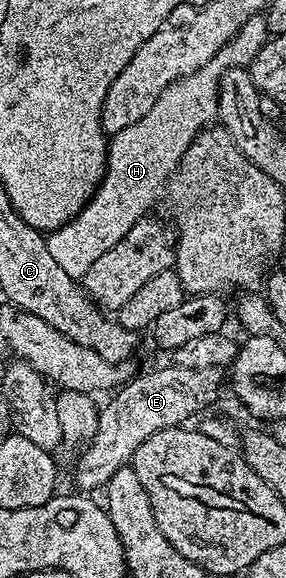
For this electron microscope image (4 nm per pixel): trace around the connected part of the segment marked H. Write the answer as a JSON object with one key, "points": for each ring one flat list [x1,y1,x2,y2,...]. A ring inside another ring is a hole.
{"points":[[258,17,250,19,229,43,223,45,220,53,208,61,208,65,168,85,168,89,160,93,156,105,152,105,152,109,148,109,148,113,140,117,136,125,128,125,120,133,109,136,106,174,102,177,101,185,76,218,45,236,53,260,65,274,73,277,86,275,92,261,108,253,108,249,123,239,136,221,144,218,149,212,146,210,157,201,158,194,161,191,163,194,170,176,180,165,194,138,217,120,218,83,222,80,222,74,229,67,246,67,247,57,260,50,263,42,263,20]]}

